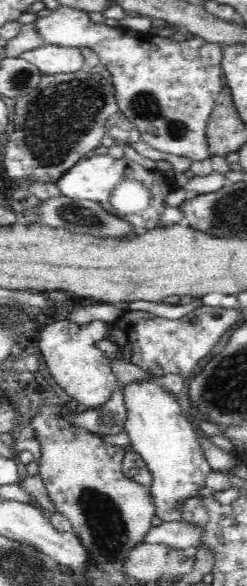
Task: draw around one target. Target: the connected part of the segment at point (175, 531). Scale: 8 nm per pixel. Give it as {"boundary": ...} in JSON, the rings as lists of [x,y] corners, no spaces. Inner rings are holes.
{"boundary":[[[164,521],[158,526],[148,528],[148,532],[142,536],[141,544],[147,546],[164,546],[170,550],[187,550],[196,548],[200,531],[180,522]]]}

